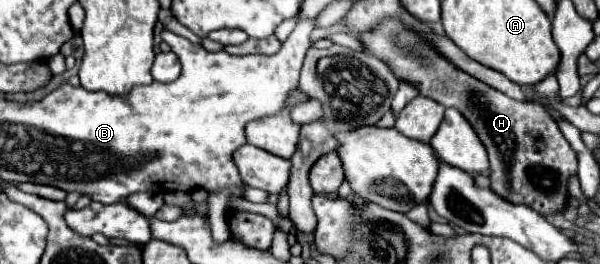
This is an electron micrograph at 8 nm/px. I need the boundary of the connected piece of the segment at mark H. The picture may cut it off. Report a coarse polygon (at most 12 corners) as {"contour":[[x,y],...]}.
{"contour":[[385,21],[361,41],[467,117],[495,193],[563,209],[577,157],[541,105],[453,69]]}

